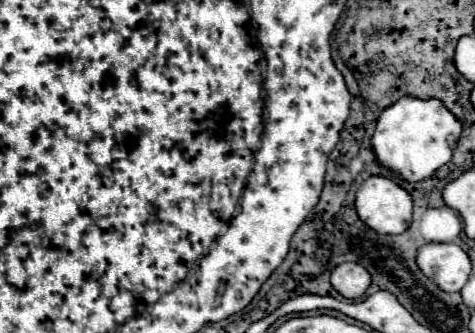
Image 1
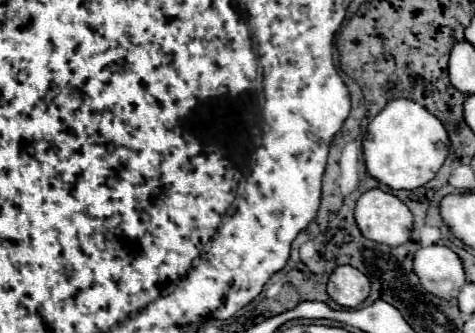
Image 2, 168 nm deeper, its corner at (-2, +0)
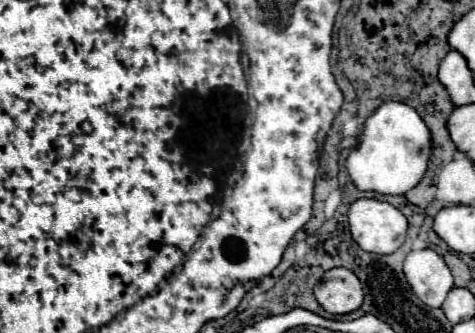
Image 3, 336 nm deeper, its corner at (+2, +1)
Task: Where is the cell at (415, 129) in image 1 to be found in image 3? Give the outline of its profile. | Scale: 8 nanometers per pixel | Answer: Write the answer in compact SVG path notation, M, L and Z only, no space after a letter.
M384 102L364 122L360 142L352 148L346 168L358 190L378 194L404 194L418 186L432 154L432 136L420 114L402 102Z

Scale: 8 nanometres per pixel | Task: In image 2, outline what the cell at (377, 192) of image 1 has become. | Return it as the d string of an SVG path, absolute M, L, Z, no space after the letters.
M382 189L366 191L356 203L354 217L362 235L370 241L396 247L410 239L410 209L398 197Z

